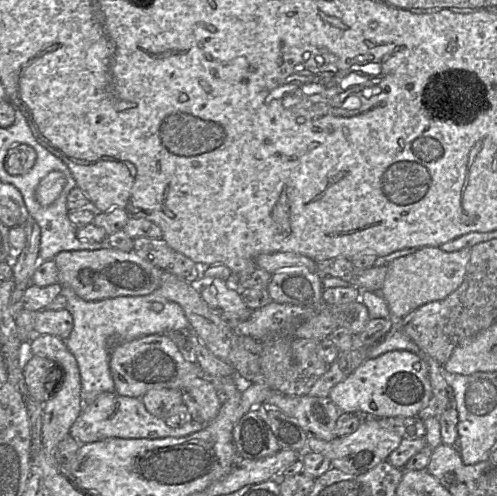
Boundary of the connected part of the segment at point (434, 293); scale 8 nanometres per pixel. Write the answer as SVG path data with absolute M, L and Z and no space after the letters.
M425 246L399 257L387 265L381 296L393 318L403 318L416 308L446 298L462 283L471 256L471 247L445 252L439 247Z

